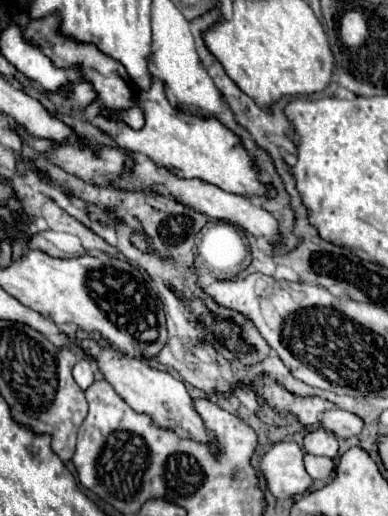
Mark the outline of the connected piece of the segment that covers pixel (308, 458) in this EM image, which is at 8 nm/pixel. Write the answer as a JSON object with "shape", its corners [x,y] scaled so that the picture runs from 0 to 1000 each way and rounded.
{"shape":[[[784,880],[784,899],[789,899],[789,911],[794,911],[794,919],[804,919],[804,926],[809,926],[809,930],[845,934],[845,930],[861,922],[866,895],[861,895],[856,888]]]}

